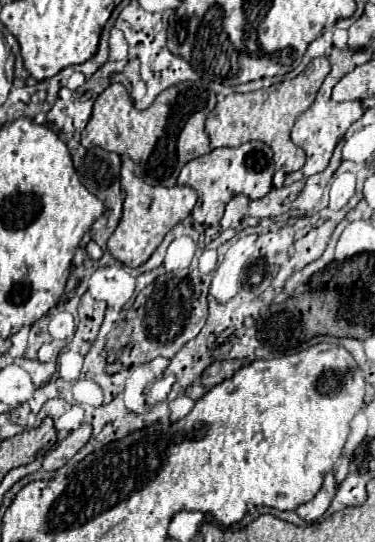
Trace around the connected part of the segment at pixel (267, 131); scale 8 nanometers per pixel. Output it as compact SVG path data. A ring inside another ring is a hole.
M321 56L321 58L315 58L299 76L289 80L284 80L284 76L275 76L238 86L225 86L214 82L212 90L217 92L217 105L207 116L207 124L205 124L205 130L211 138L211 148L221 148L221 146L237 148L245 142L259 140L273 150L277 170L285 170L289 174L303 168L307 156L303 148L293 144L291 128L295 124L295 118L313 104L329 72L331 72L331 64L327 58Z

